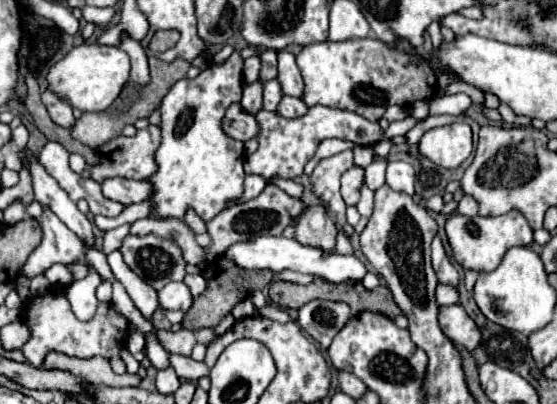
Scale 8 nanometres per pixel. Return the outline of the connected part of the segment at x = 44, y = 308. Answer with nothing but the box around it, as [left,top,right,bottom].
[23,290,129,374]

